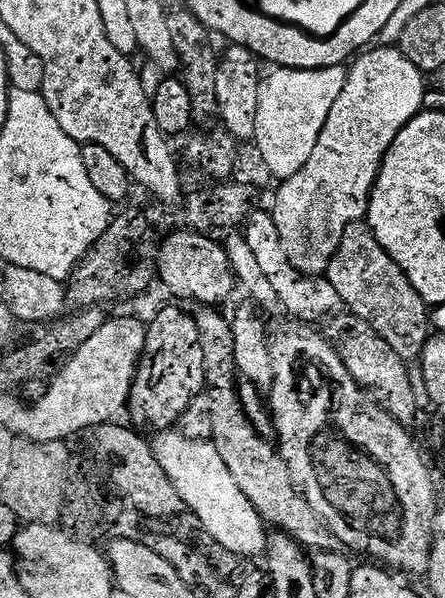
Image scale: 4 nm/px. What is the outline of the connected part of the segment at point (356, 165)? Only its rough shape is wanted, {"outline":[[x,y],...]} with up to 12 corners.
{"outline":[[398,47],[350,62],[309,163],[273,216],[322,278],[367,216],[393,139],[423,109]]}

